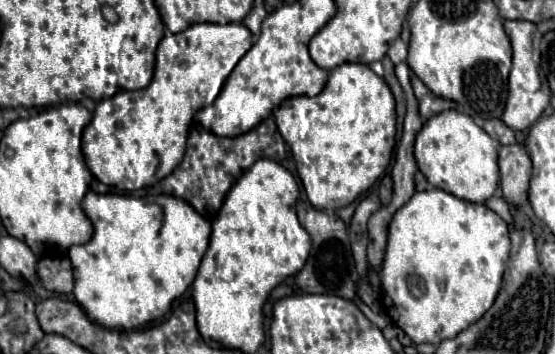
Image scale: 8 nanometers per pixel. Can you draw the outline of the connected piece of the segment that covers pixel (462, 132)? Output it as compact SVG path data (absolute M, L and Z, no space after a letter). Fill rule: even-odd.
M449 109L425 121L415 141L415 159L421 173L437 189L451 191L471 203L485 203L499 191L497 149L499 141L475 125L469 115Z

